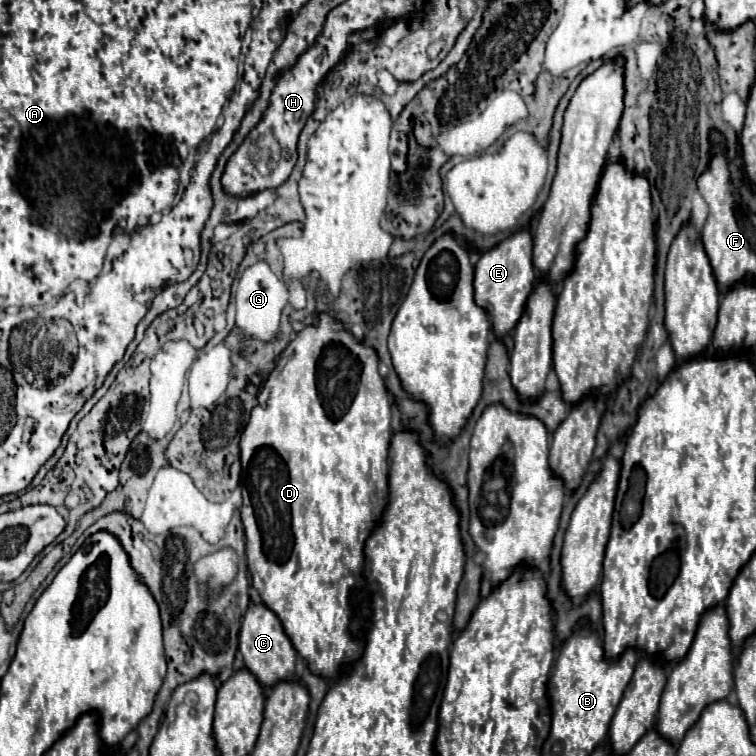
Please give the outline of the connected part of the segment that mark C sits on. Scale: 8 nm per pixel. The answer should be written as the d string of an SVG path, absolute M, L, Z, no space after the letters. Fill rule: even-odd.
M250 604L248 612L244 614L242 628L240 628L240 652L244 656L244 666L250 670L260 686L270 686L274 680L294 680L294 666L296 666L296 650L290 644L290 638L284 634L280 620L272 610L266 606Z

